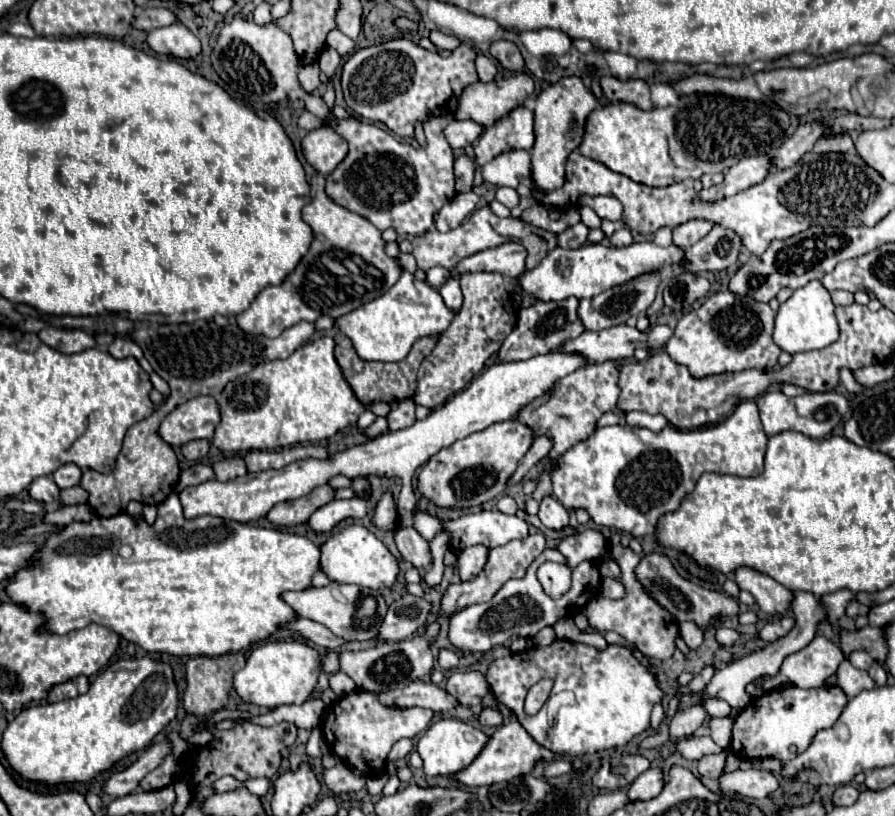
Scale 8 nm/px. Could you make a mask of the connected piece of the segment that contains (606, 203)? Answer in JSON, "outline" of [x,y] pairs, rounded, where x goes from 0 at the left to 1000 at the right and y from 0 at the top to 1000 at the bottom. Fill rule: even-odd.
{"outline":[[[651,240],[649,243],[649,252],[660,252],[669,267],[676,267],[676,270],[683,270],[683,272],[689,272],[694,267],[694,260],[696,260],[696,252],[689,243],[683,243],[683,240]]]}

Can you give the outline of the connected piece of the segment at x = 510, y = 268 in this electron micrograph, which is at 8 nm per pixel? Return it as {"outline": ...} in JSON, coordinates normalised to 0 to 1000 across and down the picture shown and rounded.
{"outline":[[[564,297],[555,304],[546,304],[542,309],[533,309],[533,314],[524,314],[524,319],[515,319],[511,324],[511,333],[531,333],[531,331],[546,331],[560,333],[564,341],[580,338],[587,331],[589,306],[580,297]]]}

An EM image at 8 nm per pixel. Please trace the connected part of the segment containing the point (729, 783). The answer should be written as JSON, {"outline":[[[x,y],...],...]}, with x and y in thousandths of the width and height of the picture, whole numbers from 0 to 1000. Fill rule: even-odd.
{"outline":[[[821,944],[817,949],[808,949],[803,953],[803,966],[810,973],[826,973],[832,978],[855,978],[864,968],[868,968],[870,956],[861,946],[853,944]]]}

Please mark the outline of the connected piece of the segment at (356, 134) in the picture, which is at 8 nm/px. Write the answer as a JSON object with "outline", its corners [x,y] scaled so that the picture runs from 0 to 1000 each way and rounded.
{"outline":[[[397,142],[390,147],[381,147],[374,157],[388,174],[390,174],[390,189],[388,194],[365,216],[365,238],[381,252],[390,255],[392,260],[399,260],[401,265],[410,267],[419,279],[426,284],[432,279],[444,282],[444,287],[475,287],[484,277],[486,262],[508,243],[508,211],[506,211],[506,184],[502,174],[495,167],[497,152],[502,152],[506,142],[491,142],[479,145],[475,150],[475,181],[461,181],[455,174],[441,172],[432,159],[419,154],[419,152],[406,152]]]}

